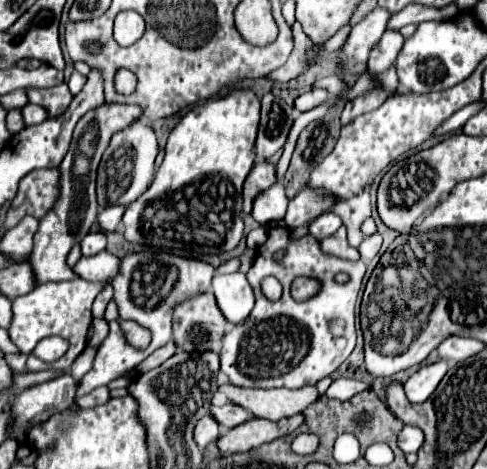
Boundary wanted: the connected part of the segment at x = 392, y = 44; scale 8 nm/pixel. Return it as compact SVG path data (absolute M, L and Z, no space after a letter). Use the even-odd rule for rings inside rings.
M386 29L386 33L378 41L378 45L374 45L374 49L370 51L368 71L370 73L382 73L382 71L386 71L396 61L398 53L402 49L402 43L404 43L404 37L400 35L400 31Z

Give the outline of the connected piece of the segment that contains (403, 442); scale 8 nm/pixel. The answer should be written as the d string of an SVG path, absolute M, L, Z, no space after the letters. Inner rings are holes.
M406 425L398 435L398 447L404 453L416 453L422 447L422 443L424 443L424 433L418 427Z

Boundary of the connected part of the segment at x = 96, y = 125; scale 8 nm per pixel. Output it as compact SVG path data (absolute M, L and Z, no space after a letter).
M102 103L100 109L92 109L90 113L84 113L74 129L70 149L60 163L62 175L60 175L60 199L56 207L40 221L40 227L34 235L34 249L28 259L36 285L50 283L50 281L70 281L76 279L74 271L68 267L66 257L70 249L86 237L92 223L96 221L96 169L100 163L100 157L104 149L110 143L110 137L130 125L132 121L142 117L142 109L138 105L110 105Z

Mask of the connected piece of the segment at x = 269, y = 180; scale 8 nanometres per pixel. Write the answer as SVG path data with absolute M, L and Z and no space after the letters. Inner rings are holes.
M268 161L256 163L244 181L244 213L250 213L254 197L274 183L276 183L276 167Z

